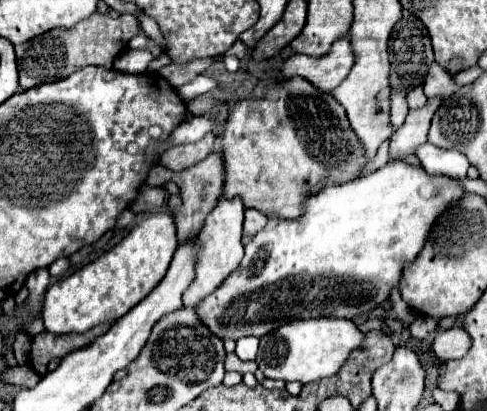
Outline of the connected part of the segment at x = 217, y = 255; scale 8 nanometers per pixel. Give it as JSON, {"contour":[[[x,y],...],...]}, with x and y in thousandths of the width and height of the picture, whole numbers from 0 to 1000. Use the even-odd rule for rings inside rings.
{"contour":[[[452,479],[444,504],[427,518],[419,552],[411,562],[411,625],[402,650],[402,679],[394,693],[378,708],[378,742],[402,747],[423,718],[431,718],[444,698],[456,693],[456,684],[493,645],[501,625],[501,596],[497,596],[497,533],[501,533],[501,494],[485,479],[476,489]]]}

